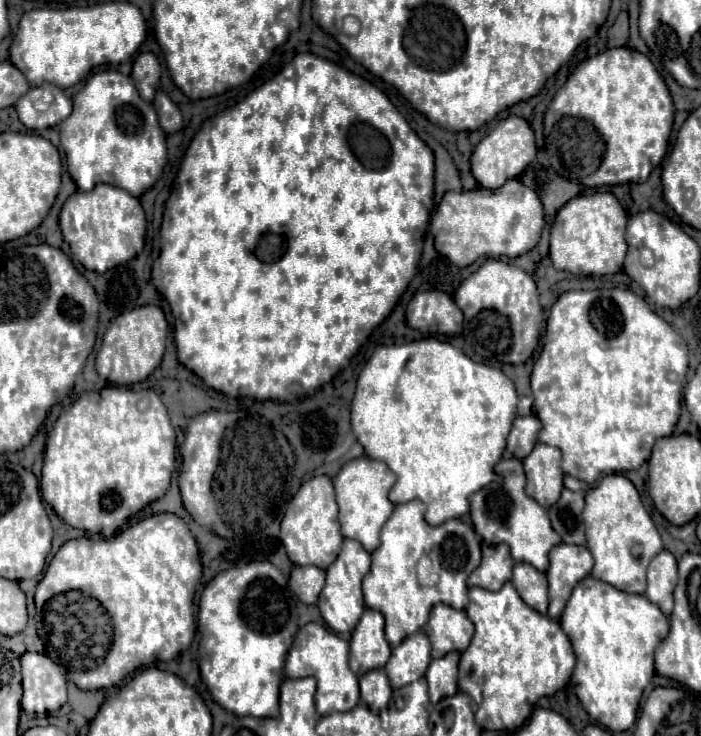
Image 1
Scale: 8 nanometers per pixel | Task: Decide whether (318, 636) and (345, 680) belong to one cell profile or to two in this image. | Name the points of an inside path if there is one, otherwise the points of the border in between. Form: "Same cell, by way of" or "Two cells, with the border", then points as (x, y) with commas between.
Same cell, by way of (317, 653), (336, 682)

